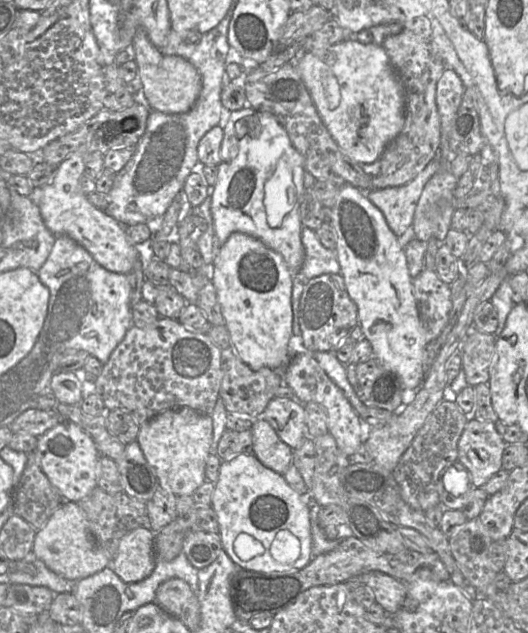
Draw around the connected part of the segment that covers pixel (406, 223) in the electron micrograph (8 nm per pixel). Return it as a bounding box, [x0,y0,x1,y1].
[366,155,441,236]

